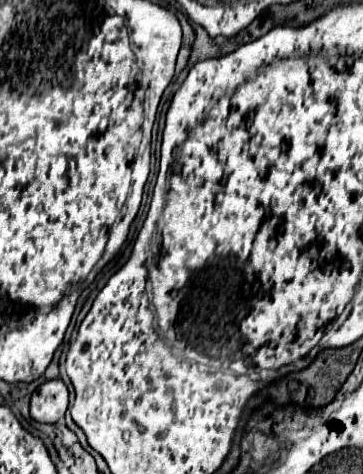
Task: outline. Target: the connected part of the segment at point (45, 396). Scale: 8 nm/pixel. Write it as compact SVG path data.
M61 378L45 380L37 394L31 396L31 418L37 422L55 424L65 416L69 404L69 390Z

